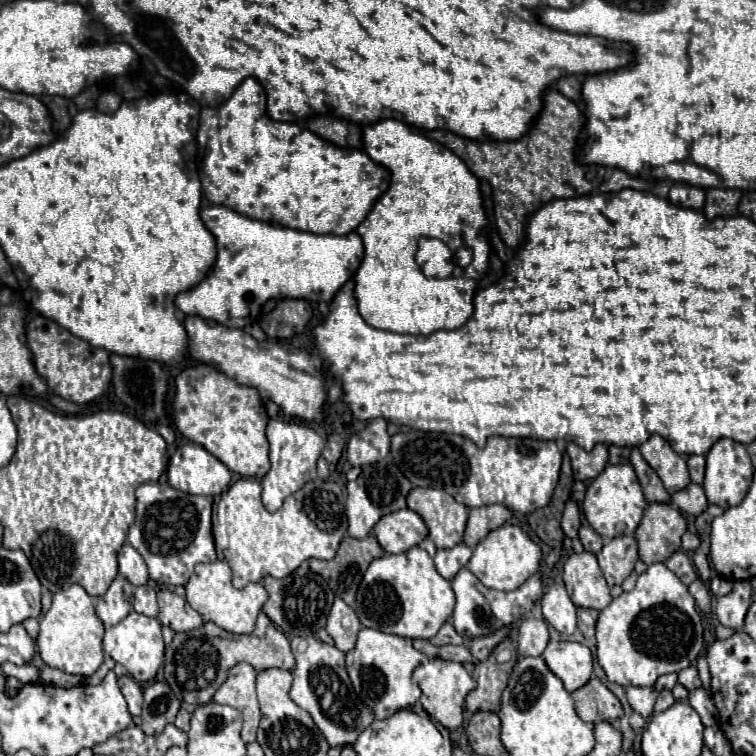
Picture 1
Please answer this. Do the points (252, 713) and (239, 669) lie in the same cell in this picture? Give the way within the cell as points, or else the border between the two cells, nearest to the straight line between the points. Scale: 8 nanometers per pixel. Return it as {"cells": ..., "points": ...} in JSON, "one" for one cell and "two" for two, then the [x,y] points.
{"cells":"one","points":[[250,690]]}

